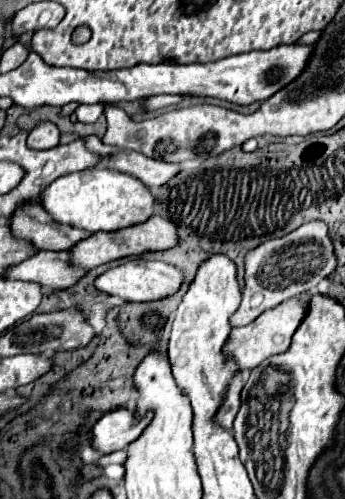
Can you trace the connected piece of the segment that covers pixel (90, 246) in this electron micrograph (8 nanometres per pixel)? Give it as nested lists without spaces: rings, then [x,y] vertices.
[[[152,216],[146,224],[138,224],[134,228],[126,228],[122,232],[98,232],[90,236],[90,240],[84,240],[78,244],[78,248],[70,250],[72,262],[78,264],[78,268],[96,268],[100,264],[108,264],[112,260],[120,260],[126,256],[142,256],[146,252],[160,252],[160,250],[170,250],[178,246],[178,228],[174,222],[162,218],[162,216]]]

